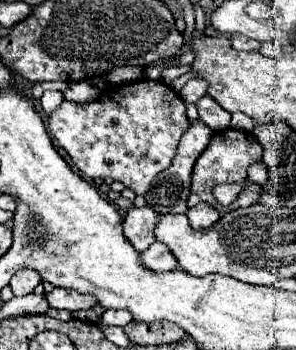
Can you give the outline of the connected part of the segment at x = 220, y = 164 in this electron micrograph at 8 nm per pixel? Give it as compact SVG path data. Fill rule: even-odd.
M226 128L224 132L214 132L208 148L200 154L200 158L194 164L192 170L192 188L190 188L190 198L188 206L196 206L198 202L208 202L210 206L220 206L212 194L212 188L218 182L242 182L246 178L246 170L250 164L262 162L262 146L254 140L250 132Z

